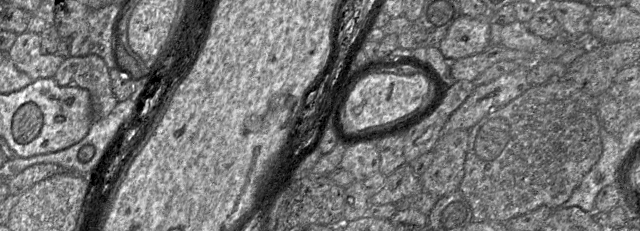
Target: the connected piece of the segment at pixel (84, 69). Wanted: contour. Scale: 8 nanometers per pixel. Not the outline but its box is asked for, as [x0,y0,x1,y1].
[54,55,118,124]

